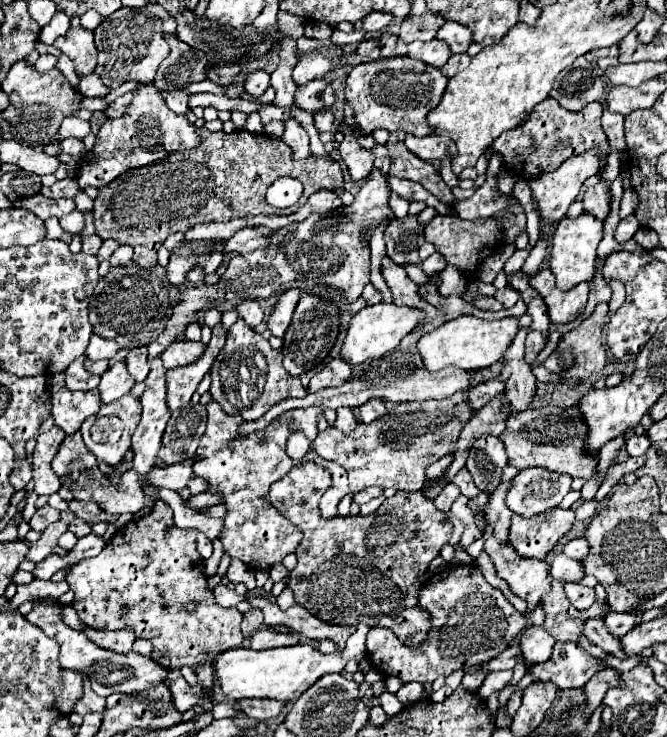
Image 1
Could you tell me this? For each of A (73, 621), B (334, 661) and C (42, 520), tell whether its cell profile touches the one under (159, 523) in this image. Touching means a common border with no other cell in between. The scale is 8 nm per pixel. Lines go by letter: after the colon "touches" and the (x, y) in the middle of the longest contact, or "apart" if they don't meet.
A: touches (79, 617)
B: touches (224, 650)
C: apart

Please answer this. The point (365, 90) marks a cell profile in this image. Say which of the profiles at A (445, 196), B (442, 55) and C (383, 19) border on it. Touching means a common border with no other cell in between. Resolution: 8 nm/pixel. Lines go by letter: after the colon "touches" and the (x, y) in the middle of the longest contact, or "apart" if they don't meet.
A: touches (400, 131)
B: touches (423, 61)
C: apart

